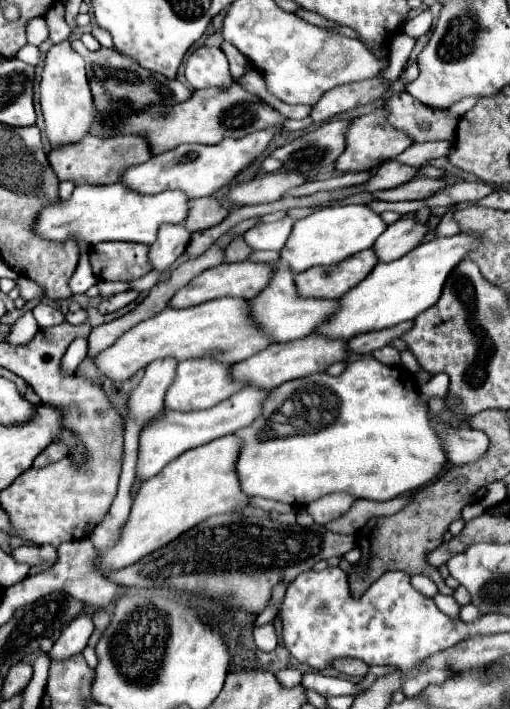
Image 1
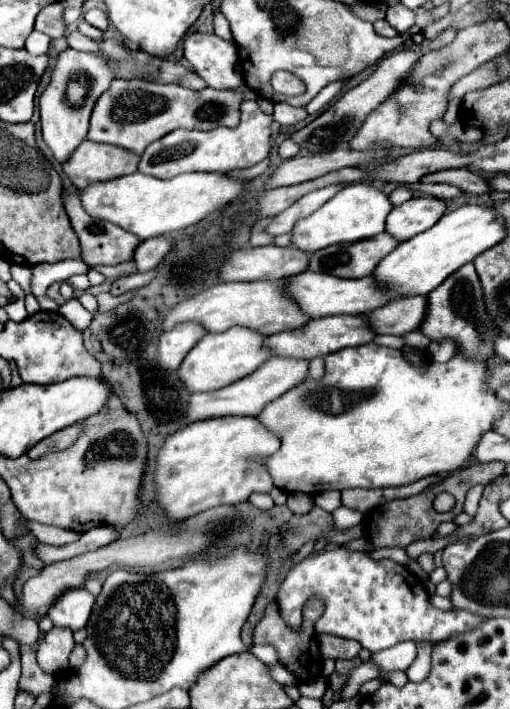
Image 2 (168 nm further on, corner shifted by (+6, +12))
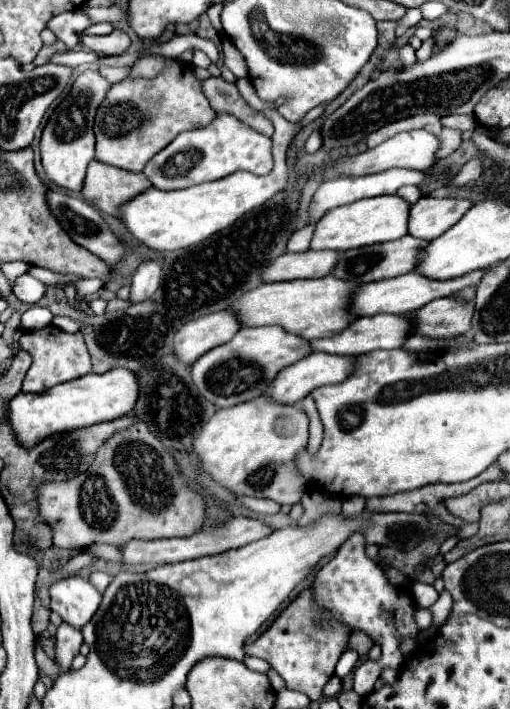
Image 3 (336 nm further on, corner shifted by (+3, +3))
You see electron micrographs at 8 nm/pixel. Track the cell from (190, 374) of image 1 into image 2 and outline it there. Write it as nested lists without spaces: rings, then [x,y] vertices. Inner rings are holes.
[[[229,328],[221,334],[205,334],[185,356],[185,360],[177,370],[177,376],[191,394],[223,388],[225,384],[231,384],[251,374],[271,356],[271,352],[263,346],[263,340],[265,336],[249,332],[249,328]]]

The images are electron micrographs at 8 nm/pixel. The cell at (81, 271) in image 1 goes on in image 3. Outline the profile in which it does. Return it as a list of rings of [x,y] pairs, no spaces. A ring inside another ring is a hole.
[[[24,273],[20,275],[16,281],[14,281],[14,287],[12,287],[14,295],[24,301],[24,303],[38,303],[42,299],[42,295],[46,293],[46,285],[40,283],[38,279],[34,279],[30,273]]]

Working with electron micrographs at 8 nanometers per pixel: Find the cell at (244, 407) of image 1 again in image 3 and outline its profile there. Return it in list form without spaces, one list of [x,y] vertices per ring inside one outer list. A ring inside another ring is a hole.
[[[312,353],[304,361],[290,365],[276,377],[268,397],[278,403],[300,403],[310,391],[322,385],[334,385],[348,379],[356,369],[356,357],[350,355],[330,355],[330,353]]]

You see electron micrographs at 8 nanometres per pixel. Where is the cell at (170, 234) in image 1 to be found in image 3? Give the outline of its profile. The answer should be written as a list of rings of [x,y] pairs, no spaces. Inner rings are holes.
[[[144,261],[136,275],[132,277],[130,285],[130,303],[140,303],[146,301],[148,297],[154,295],[154,291],[160,287],[160,277],[162,277],[162,267],[158,261]]]

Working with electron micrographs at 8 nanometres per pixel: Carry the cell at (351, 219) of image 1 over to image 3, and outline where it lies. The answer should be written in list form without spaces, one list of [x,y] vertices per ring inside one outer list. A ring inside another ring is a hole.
[[[380,195],[380,197],[360,199],[356,203],[330,209],[316,223],[316,231],[314,231],[310,249],[348,251],[348,249],[356,249],[356,247],[364,247],[364,245],[400,239],[400,237],[408,235],[408,215],[410,215],[410,203],[398,195]]]

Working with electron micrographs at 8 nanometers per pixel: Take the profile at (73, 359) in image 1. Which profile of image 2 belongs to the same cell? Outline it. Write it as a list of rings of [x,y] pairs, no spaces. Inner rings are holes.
[[[77,298],[67,300],[67,302],[59,308],[59,312],[61,312],[61,314],[79,330],[79,332],[83,332],[83,330],[91,324],[91,320],[93,320],[93,314],[87,312],[87,310],[79,304]]]

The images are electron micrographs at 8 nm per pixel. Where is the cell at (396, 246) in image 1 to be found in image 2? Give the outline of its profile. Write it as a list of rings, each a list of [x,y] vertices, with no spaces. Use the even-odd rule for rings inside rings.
[[[433,196],[411,198],[409,202],[391,210],[391,214],[387,216],[385,232],[391,234],[397,242],[409,240],[415,234],[431,228],[445,214],[445,208],[445,202]]]

